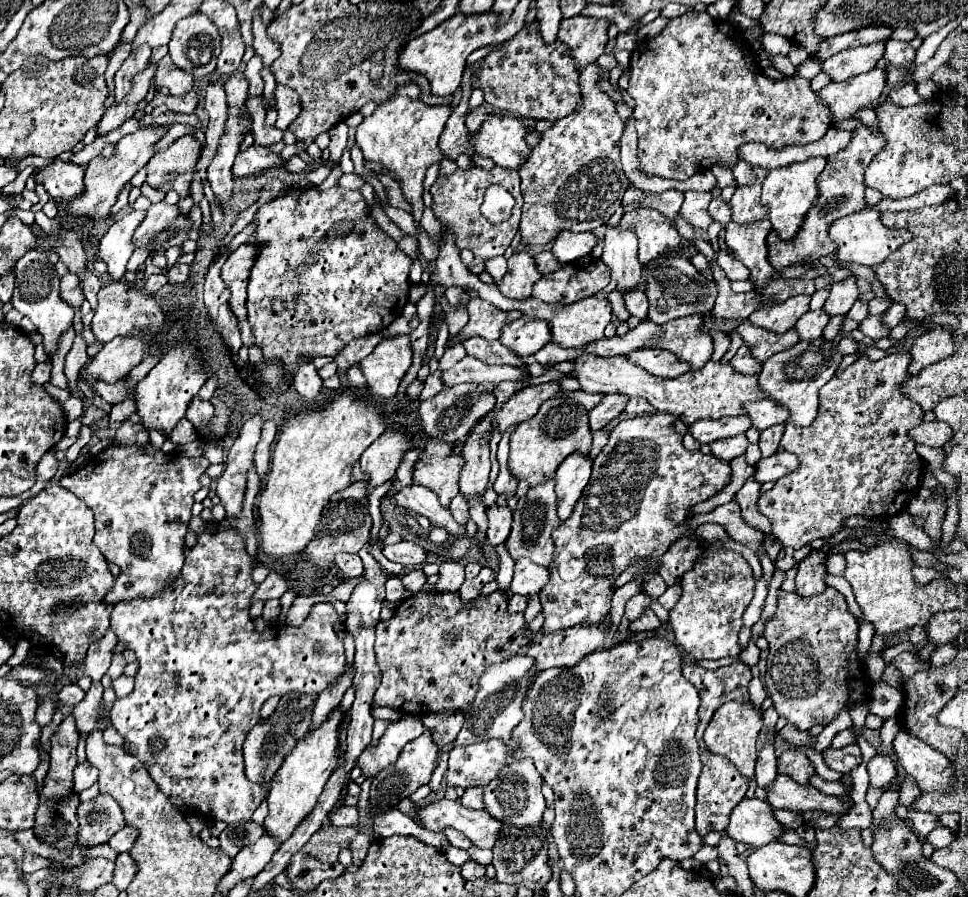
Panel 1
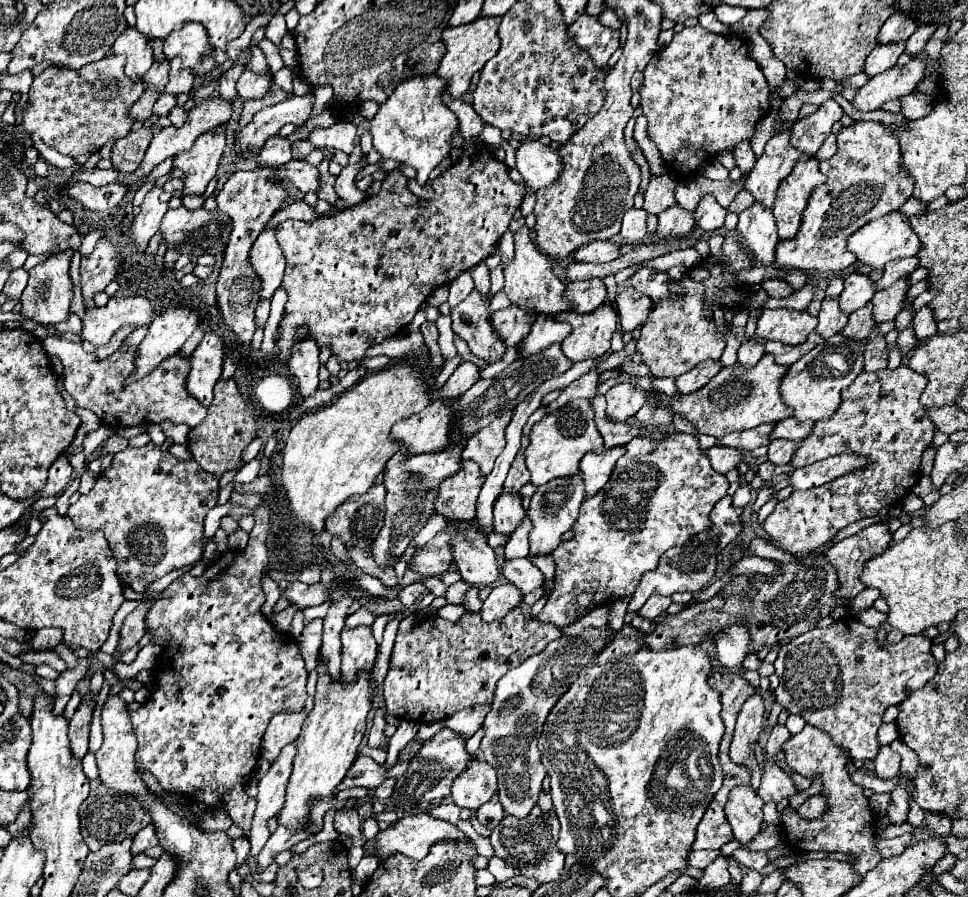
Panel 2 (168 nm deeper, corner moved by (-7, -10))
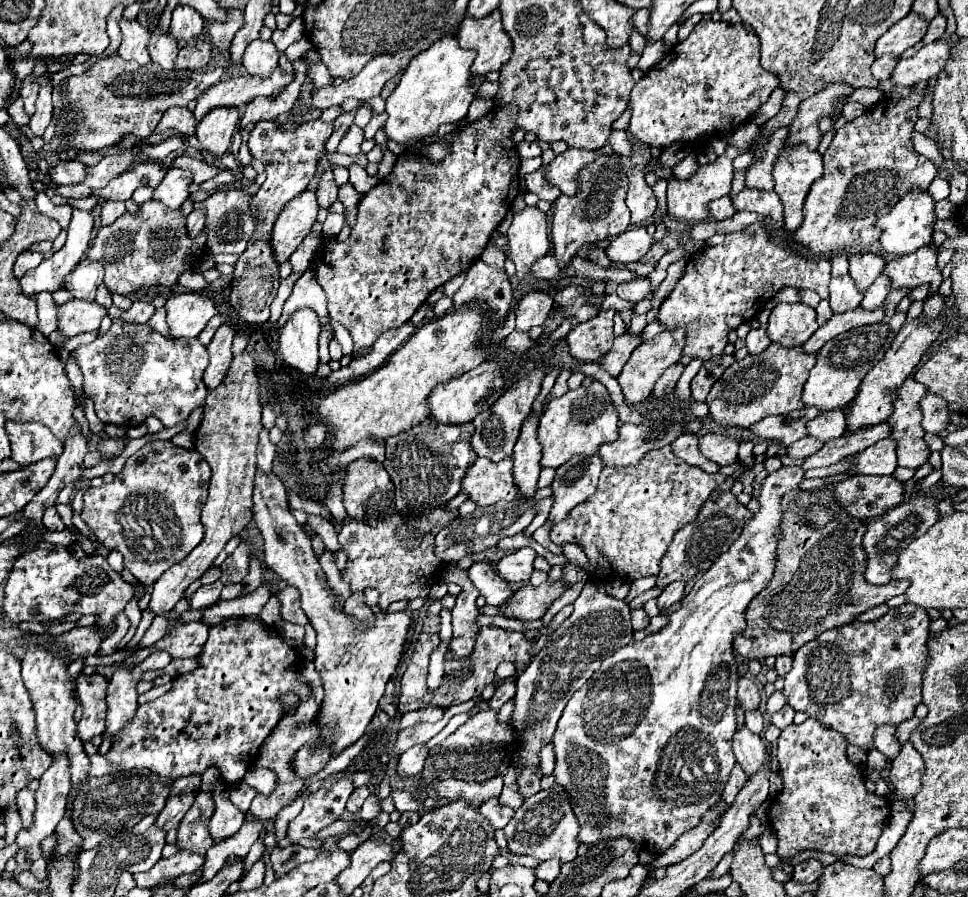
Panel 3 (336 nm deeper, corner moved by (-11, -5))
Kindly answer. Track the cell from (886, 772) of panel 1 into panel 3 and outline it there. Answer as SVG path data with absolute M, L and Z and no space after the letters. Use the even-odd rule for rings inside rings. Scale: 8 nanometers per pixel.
M884 724L884 726L876 728L876 732L874 732L874 748L880 750L890 760L900 752L900 742L896 738L896 726L894 724Z

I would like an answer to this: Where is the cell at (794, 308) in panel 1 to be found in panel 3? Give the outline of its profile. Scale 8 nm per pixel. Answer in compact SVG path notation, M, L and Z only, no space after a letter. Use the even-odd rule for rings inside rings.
M776 304L770 322L768 336L772 342L778 342L786 348L802 346L816 330L816 310L806 304Z

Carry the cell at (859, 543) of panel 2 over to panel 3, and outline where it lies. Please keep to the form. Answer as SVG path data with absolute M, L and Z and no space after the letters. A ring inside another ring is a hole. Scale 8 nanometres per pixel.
M918 494L900 506L888 510L880 518L868 522L868 532L864 536L864 550L868 554L868 568L866 580L870 584L888 584L892 580L892 570L898 564L898 556L906 550L920 534L924 534L932 524L936 524L938 516L938 496L936 494Z

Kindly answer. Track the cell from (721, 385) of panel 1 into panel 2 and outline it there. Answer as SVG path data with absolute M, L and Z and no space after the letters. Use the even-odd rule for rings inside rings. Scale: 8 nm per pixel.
M764 355L760 363L750 369L744 369L740 365L724 367L712 381L708 381L708 385L704 385L696 393L670 397L662 391L650 389L646 391L646 401L652 405L664 403L672 415L682 415L686 421L690 421L696 427L698 433L722 437L732 431L754 429L756 425L762 423L776 423L792 415L792 409L780 401L780 393L778 393L778 385L786 369L788 367L776 365L772 355ZM712 391L714 391L714 399L712 399Z

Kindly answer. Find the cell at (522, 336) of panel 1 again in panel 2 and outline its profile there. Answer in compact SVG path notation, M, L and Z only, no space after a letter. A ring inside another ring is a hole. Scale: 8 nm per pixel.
M538 315L528 337L518 345L518 357L538 355L554 343L562 343L570 335L572 327L568 323L558 323L550 315Z

